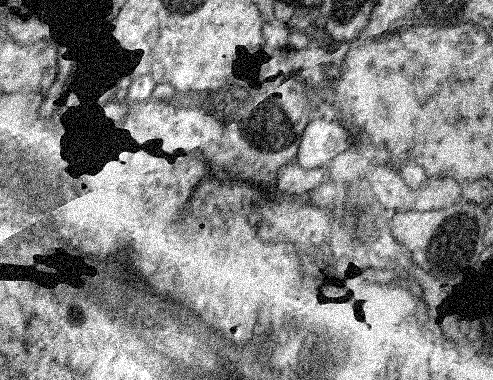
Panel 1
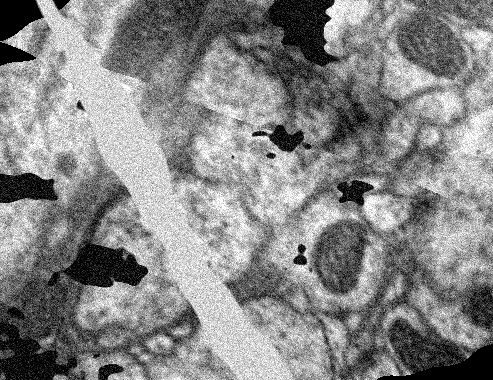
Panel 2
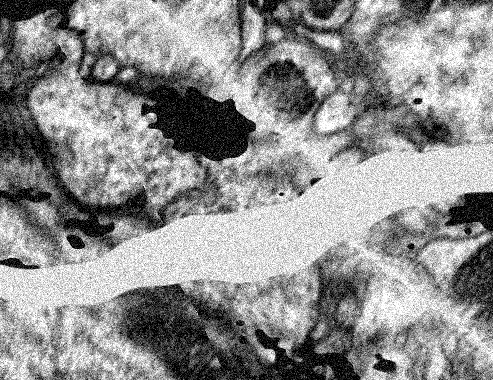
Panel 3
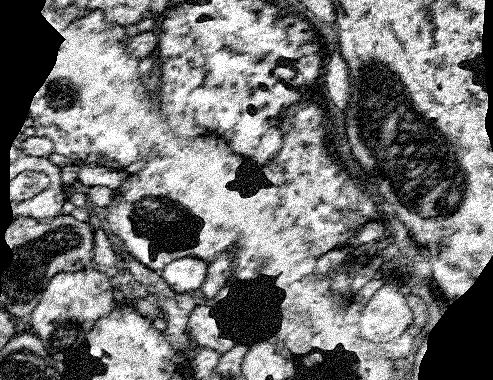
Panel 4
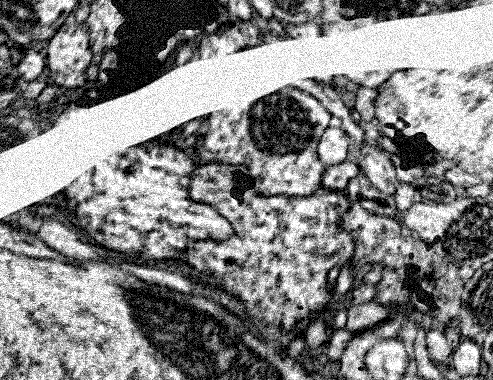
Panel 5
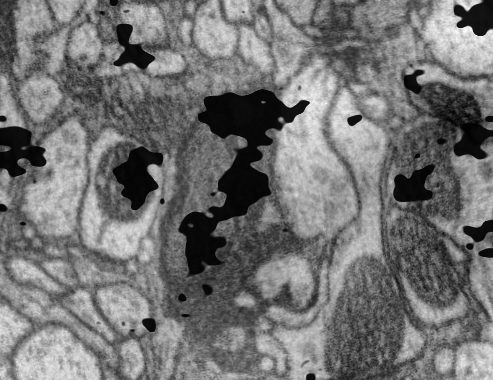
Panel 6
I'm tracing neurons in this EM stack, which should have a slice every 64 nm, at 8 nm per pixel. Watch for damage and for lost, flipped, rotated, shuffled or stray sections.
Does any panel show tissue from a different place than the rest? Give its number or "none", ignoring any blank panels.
6

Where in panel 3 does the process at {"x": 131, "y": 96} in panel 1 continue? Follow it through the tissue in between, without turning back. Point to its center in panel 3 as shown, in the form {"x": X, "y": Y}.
{"x": 106, "y": 67}

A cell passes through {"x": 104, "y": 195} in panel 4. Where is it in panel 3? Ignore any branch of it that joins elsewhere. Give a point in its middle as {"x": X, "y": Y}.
{"x": 274, "y": 33}

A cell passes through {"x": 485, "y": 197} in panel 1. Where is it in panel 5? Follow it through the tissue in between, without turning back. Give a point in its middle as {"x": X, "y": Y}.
{"x": 457, "y": 178}

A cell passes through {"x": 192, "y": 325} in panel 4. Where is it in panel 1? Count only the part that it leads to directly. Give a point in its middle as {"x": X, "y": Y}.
{"x": 394, "y": 196}

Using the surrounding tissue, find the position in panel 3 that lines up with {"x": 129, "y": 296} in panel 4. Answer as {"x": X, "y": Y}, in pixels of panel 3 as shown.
{"x": 370, "y": 64}

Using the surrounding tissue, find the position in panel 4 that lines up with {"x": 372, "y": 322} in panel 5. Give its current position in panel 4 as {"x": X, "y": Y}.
{"x": 344, "y": 305}

